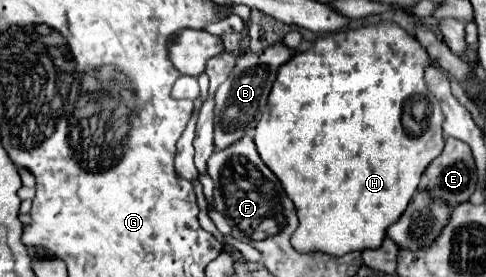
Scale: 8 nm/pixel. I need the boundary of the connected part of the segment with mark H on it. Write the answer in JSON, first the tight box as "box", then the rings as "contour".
{"box":[255,22,443,256],"contour":[[[381,22],[375,26],[363,26],[357,30],[341,30],[341,32],[335,32],[331,36],[317,38],[309,50],[295,54],[295,58],[291,58],[287,64],[283,64],[279,68],[277,80],[273,82],[273,90],[271,90],[269,100],[267,100],[265,114],[259,120],[257,130],[255,130],[255,146],[259,150],[261,160],[275,172],[275,176],[281,180],[287,196],[293,200],[293,204],[297,208],[299,228],[291,236],[291,246],[295,250],[299,250],[303,254],[323,252],[329,256],[343,256],[343,254],[353,252],[353,250],[363,252],[367,248],[381,246],[387,226],[391,226],[399,220],[399,216],[407,208],[411,196],[419,188],[421,174],[443,150],[443,130],[441,130],[443,114],[441,114],[437,98],[427,90],[425,80],[423,80],[427,62],[429,62],[429,56],[427,56],[425,48],[415,38],[411,38],[399,24]]]}

